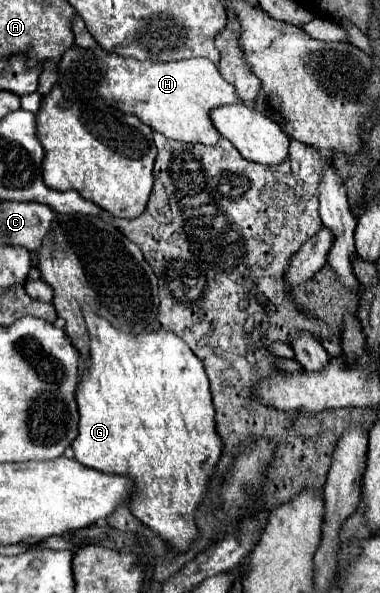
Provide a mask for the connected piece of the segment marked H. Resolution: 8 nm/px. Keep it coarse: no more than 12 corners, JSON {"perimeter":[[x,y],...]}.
{"perimeter":[[101,46],[57,64],[65,98],[105,98],[169,140],[217,144],[239,102],[211,60]]}

